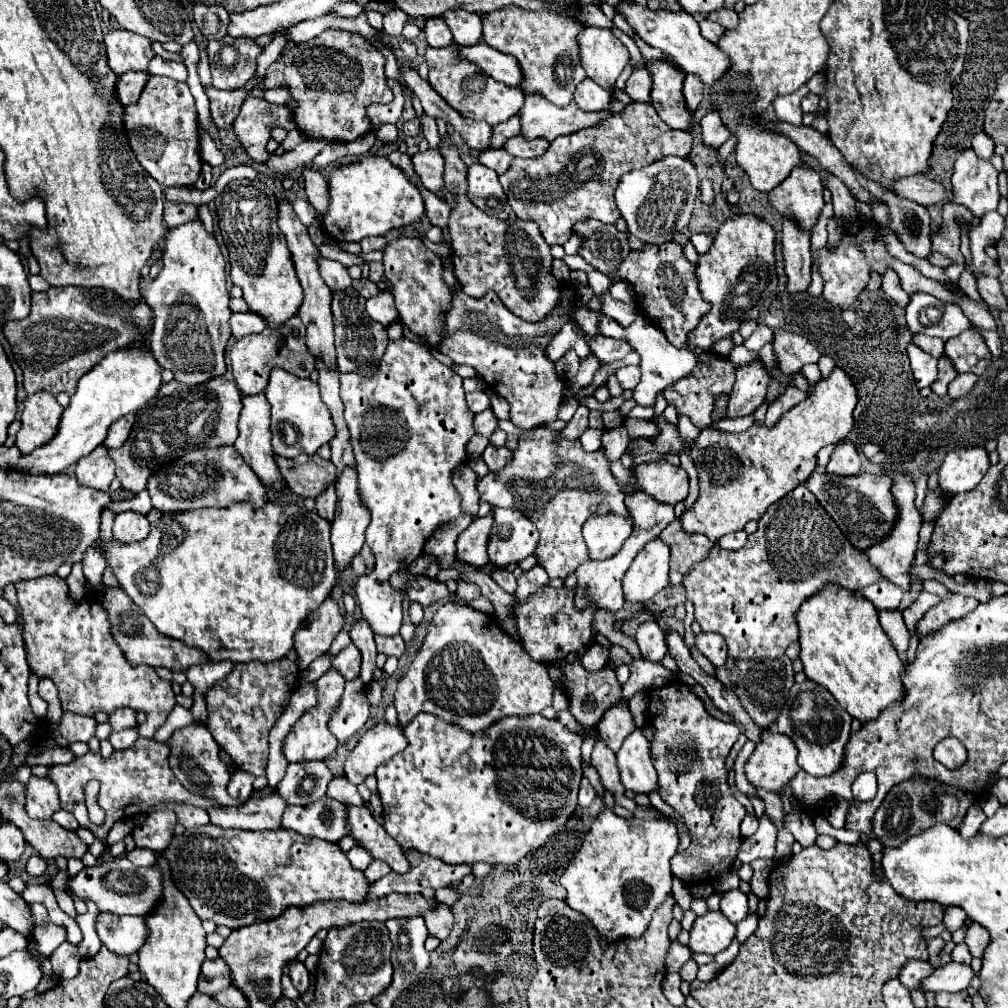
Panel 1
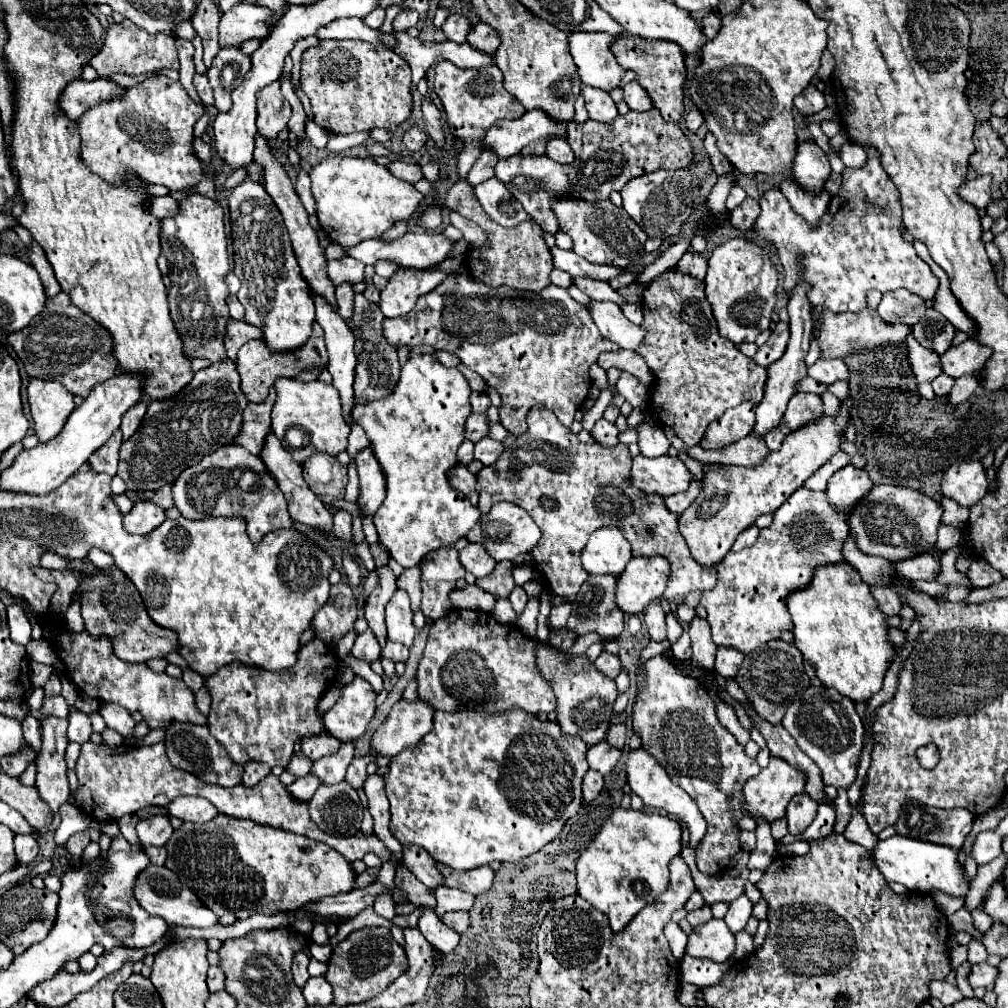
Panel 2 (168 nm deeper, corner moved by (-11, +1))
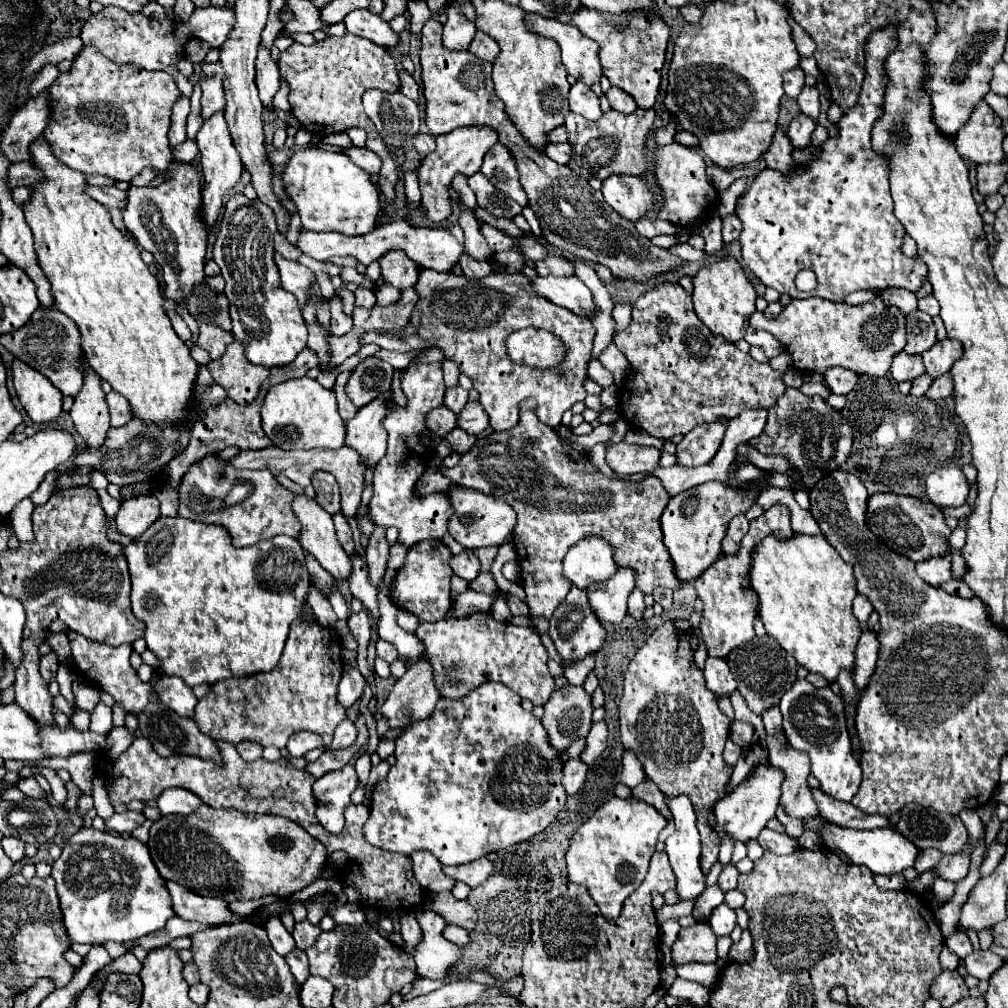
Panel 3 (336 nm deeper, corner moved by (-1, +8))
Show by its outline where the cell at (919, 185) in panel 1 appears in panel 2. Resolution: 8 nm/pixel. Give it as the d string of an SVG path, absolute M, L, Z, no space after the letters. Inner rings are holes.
M987 177L967 179L967 181L959 187L959 195L961 195L963 201L975 205L977 209L985 209L985 207L991 203L989 185L991 185L991 179L987 179Z

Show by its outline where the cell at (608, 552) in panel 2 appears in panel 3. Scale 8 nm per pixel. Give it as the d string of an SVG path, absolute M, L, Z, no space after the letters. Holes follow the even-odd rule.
M593 536L577 542L563 558L563 576L575 588L587 588L593 582L605 582L617 572L613 550L605 540Z

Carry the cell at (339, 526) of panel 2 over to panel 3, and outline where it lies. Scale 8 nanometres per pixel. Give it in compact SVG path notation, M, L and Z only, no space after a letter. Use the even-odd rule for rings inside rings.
M335 514L333 516L333 522L335 522L335 530L337 530L339 544L343 546L343 550L349 556L353 556L355 554L355 544L353 544L353 532L351 532L351 526L349 526L347 518L343 514Z

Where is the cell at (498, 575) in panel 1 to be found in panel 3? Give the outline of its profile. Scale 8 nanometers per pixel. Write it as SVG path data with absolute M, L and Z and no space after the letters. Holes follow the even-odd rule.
M507 596L507 602L509 602L509 608L513 612L513 616L529 616L529 608L525 602L521 602L517 596Z

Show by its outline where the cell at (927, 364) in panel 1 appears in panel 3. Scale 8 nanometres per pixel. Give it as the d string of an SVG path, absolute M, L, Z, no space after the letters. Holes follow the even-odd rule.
M899 352L893 358L893 364L891 364L889 372L891 372L891 378L895 382L905 382L905 380L913 382L915 378L919 378L925 372L925 368L923 368L923 360L921 360L919 354L917 356L909 356L905 352Z

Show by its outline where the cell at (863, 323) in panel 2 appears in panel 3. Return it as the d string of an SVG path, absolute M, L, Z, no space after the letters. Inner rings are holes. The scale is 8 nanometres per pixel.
M793 298L777 318L763 318L761 312L751 316L751 326L771 332L793 356L793 368L807 372L825 372L833 366L847 368L869 378L885 378L897 352L905 348L907 314L887 306L881 298L849 306L825 298Z

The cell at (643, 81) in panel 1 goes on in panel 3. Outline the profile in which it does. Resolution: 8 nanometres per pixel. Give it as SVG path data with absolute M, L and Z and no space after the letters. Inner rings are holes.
M609 88L609 90L607 90L607 98L609 98L611 108L613 108L613 110L617 110L617 112L631 114L631 112L635 112L635 110L637 110L635 100L633 100L629 94L621 92L621 88Z

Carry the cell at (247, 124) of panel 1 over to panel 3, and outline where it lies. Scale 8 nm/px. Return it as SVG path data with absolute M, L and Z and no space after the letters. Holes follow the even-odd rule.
M259 44L259 54L257 54L257 88L259 88L259 98L263 106L271 108L273 96L279 90L279 68L277 62L271 58L269 48Z

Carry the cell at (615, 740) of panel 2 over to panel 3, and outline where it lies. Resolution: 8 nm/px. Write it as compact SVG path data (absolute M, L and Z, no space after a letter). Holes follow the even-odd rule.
M601 720L601 722L595 722L591 726L591 732L587 734L587 746L583 748L579 760L585 764L591 764L597 756L601 756L605 746L607 746L607 726Z

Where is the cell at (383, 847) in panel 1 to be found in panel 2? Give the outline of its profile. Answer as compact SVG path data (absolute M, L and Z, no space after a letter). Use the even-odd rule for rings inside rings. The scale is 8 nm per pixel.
M403 845L403 865L427 887L435 889L435 887L443 885L443 877L439 875L435 861L421 847Z

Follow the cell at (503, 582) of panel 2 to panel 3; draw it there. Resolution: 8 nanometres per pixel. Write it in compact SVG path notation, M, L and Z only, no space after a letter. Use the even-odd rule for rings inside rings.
M487 546L487 548L477 548L477 550L475 550L475 556L479 558L483 572L487 572L487 570L491 568L495 554L497 554L497 546Z

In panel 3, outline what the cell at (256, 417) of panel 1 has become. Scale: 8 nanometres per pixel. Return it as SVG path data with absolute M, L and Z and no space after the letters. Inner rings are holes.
M295 496L293 510L303 526L301 546L313 554L337 582L347 580L351 576L351 558L337 544L333 518L307 496Z

